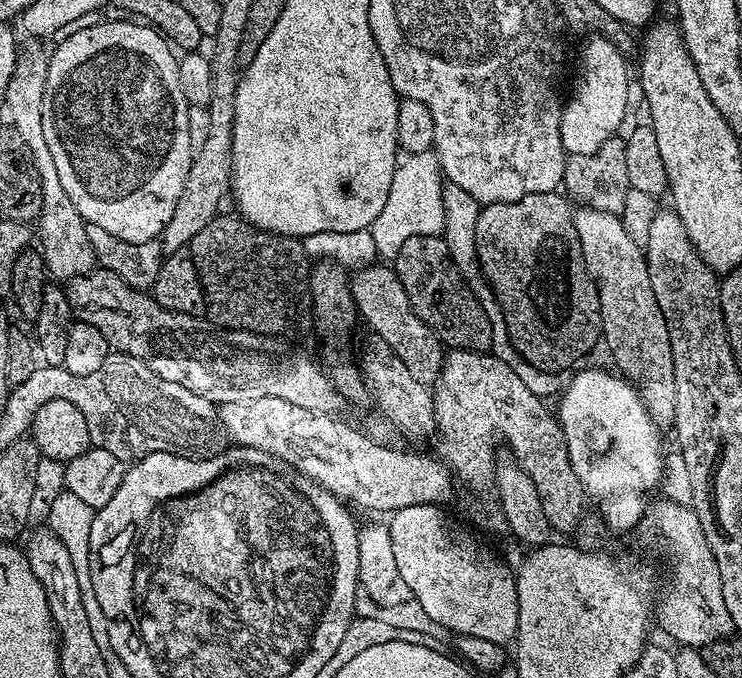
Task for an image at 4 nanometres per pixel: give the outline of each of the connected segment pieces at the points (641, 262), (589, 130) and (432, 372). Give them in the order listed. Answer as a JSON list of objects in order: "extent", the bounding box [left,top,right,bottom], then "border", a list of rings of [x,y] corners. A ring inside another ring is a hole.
[{"extent":[572,206,676,429],"border":[[[580,206],[573,211],[572,221],[582,242],[582,258],[586,262],[586,270],[598,290],[603,347],[608,347],[613,362],[617,364],[615,367],[640,391],[640,397],[657,428],[671,429],[676,423],[674,354],[670,352],[670,330],[666,326],[666,318],[662,318],[662,310],[658,310],[658,298],[654,298],[654,290],[650,287],[650,270],[646,266],[643,247],[634,238],[630,238],[630,234],[626,234],[624,221],[615,212]]]},{"extent":[560,34,628,156],"border":[[[592,34],[580,52],[580,80],[572,97],[567,97],[560,114],[560,137],[568,156],[594,154],[602,142],[621,131],[620,123],[628,112],[628,64],[607,36]]]},{"extent":[351,262,445,382],"border":[[[384,262],[369,264],[361,268],[351,277],[352,300],[356,303],[357,311],[372,327],[371,331],[384,339],[386,346],[402,358],[406,370],[414,374],[414,378],[425,382],[435,381],[440,375],[440,368],[444,365],[445,349],[439,336],[433,332],[432,327],[410,306],[410,298],[398,278],[395,267],[388,268]]]}]

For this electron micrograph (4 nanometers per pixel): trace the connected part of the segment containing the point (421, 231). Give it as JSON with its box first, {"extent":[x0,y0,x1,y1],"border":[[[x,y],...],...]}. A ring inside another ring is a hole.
{"extent":[370,152,444,258],"border":[[[414,152],[397,163],[394,182],[390,182],[390,194],[386,194],[386,206],[370,229],[377,257],[395,258],[402,250],[402,242],[411,236],[440,236],[443,233],[444,183],[440,161],[432,152]]]}

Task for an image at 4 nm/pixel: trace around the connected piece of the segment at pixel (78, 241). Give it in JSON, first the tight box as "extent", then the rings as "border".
{"extent":[2,52,97,282],"border":[[[36,52],[33,56],[21,55],[16,62],[16,73],[10,78],[2,104],[8,107],[11,127],[22,134],[22,142],[30,146],[30,154],[34,154],[34,166],[38,166],[38,178],[42,178],[42,210],[38,217],[39,251],[44,257],[47,275],[56,282],[67,282],[76,276],[84,276],[97,267],[96,255],[90,246],[90,238],[86,238],[86,224],[78,214],[74,202],[70,202],[70,194],[58,182],[58,169],[54,166],[54,157],[50,154],[50,146],[46,146],[46,134],[42,134],[42,94],[46,94],[46,74],[48,61],[45,53]]]}

